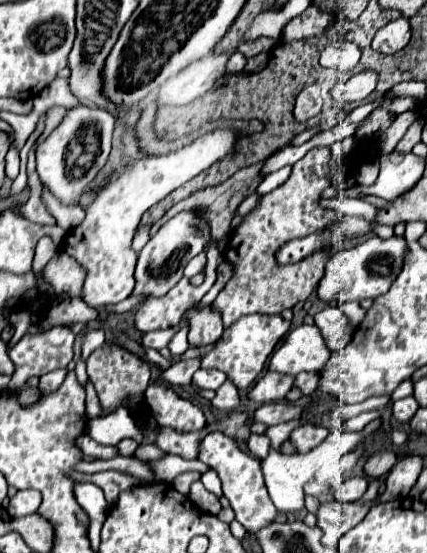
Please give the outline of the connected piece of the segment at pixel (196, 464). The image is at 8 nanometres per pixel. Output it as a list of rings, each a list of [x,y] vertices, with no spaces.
[[[166,455],[160,460],[148,462],[155,472],[155,482],[172,483],[177,475],[185,471],[206,472],[209,467],[199,459],[185,460],[178,455]]]

